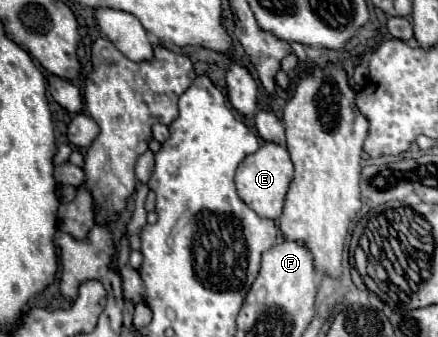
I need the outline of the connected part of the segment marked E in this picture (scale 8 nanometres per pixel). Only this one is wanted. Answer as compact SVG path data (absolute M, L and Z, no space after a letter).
M265 141L255 153L251 153L243 159L243 163L239 165L237 175L235 175L235 185L237 185L239 197L257 215L277 219L283 211L283 201L285 201L285 193L289 189L291 179L293 179L293 163L291 163L289 151L279 143Z

